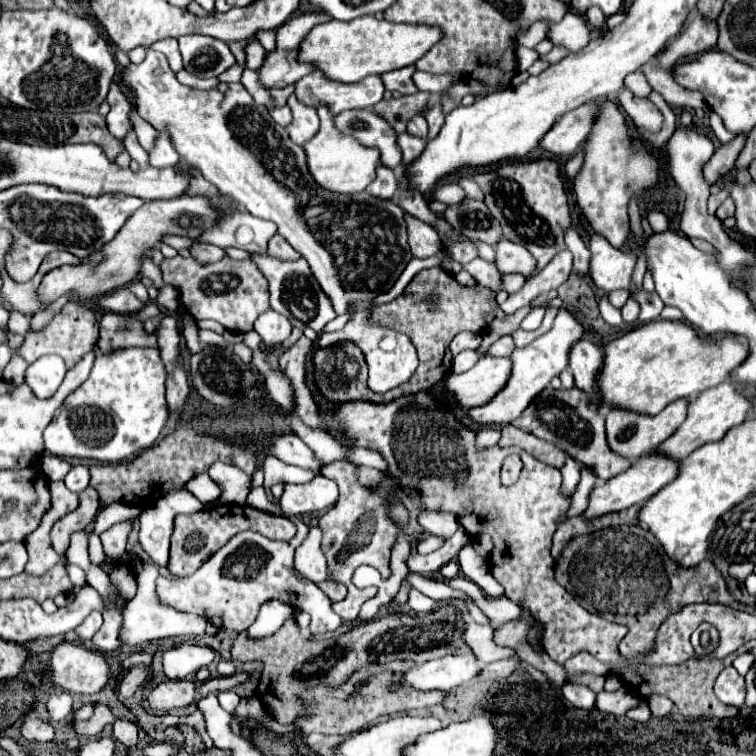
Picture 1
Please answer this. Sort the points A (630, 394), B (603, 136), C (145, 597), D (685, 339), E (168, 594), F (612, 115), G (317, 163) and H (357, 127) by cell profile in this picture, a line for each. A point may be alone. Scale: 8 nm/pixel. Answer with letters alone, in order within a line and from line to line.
A D
B F
C
E
G
H

